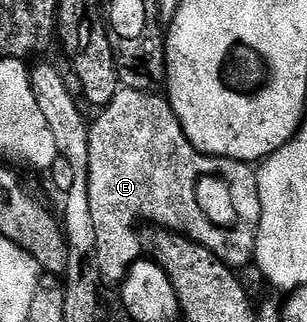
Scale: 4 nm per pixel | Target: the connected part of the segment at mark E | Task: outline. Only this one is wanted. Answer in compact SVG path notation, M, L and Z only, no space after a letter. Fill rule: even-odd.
M125 87L123 89L117 90L116 96L111 99L110 102L108 102L108 106L103 108L99 112L100 115L95 120L94 118L91 120L88 132L90 133L90 165L88 166L88 193L89 193L89 199L90 199L90 217L93 218L94 223L94 237L96 238L96 266L99 270L101 280L105 284L108 283L116 283L115 285L123 284L125 275L128 274L129 267L132 266L133 263L136 262L137 259L141 258L142 255L142 243L141 240L138 238L136 239L136 235L134 232L132 232L132 222L135 221L135 219L145 219L146 222L152 223L148 225L155 225L157 228L160 229L167 229L170 231L175 231L178 235L185 235L187 239L192 239L196 243L201 243L206 249L210 249L221 259L223 263L227 263L229 267L233 269L241 269L240 267L244 267L247 265L247 263L251 264L253 262L254 256L256 254L256 234L258 233L258 225L260 224L260 214L262 213L262 205L260 204L260 198L258 197L258 185L256 184L256 171L253 170L251 166L247 163L239 163L237 159L217 159L214 155L203 155L203 153L200 152L196 146L194 146L190 140L186 137L186 133L182 129L182 125L178 121L178 117L174 113L174 109L172 108L172 104L168 102L167 98L163 94L160 93L142 93L141 91L135 91L134 89L130 89L129 87ZM203 175L216 175L216 179L220 183L225 183L226 186L228 186L228 203L232 207L220 207L217 209L217 211L203 211L202 208L199 207L198 204L196 204L196 186L200 183L200 178L203 177Z

